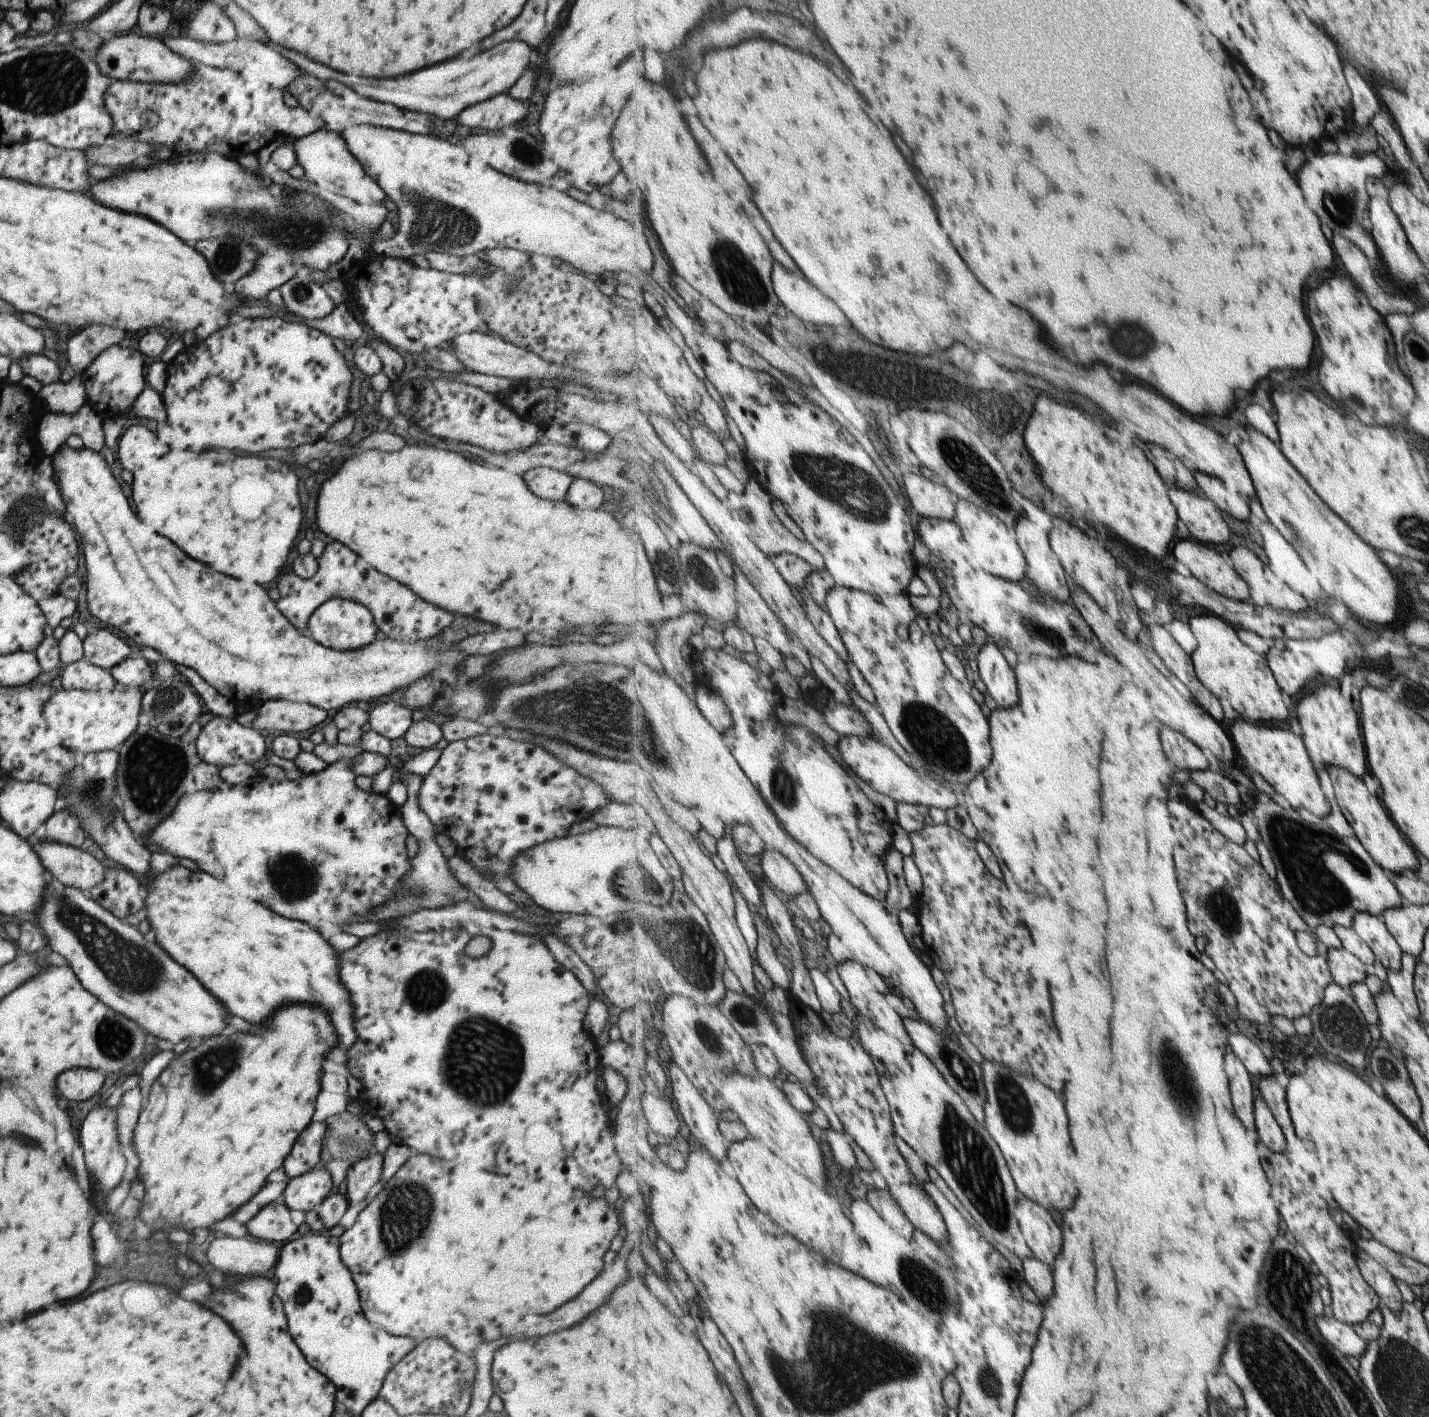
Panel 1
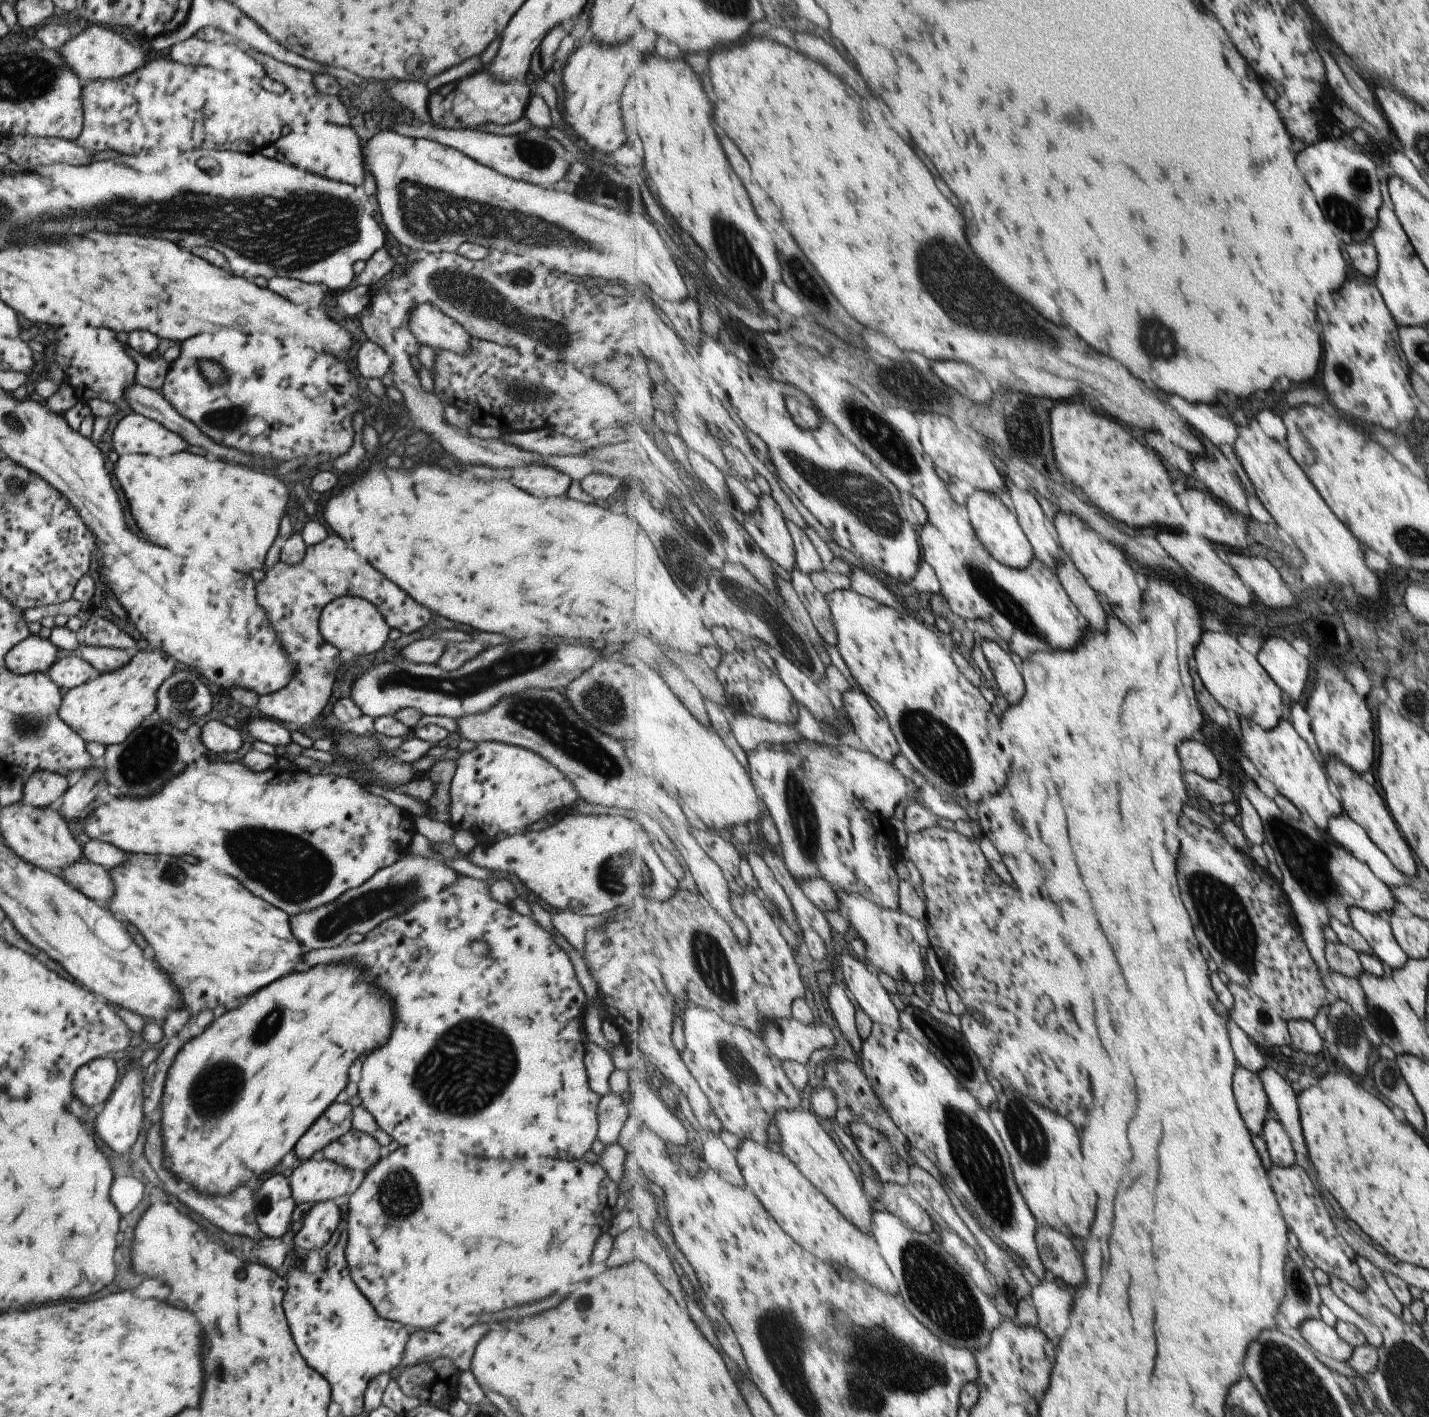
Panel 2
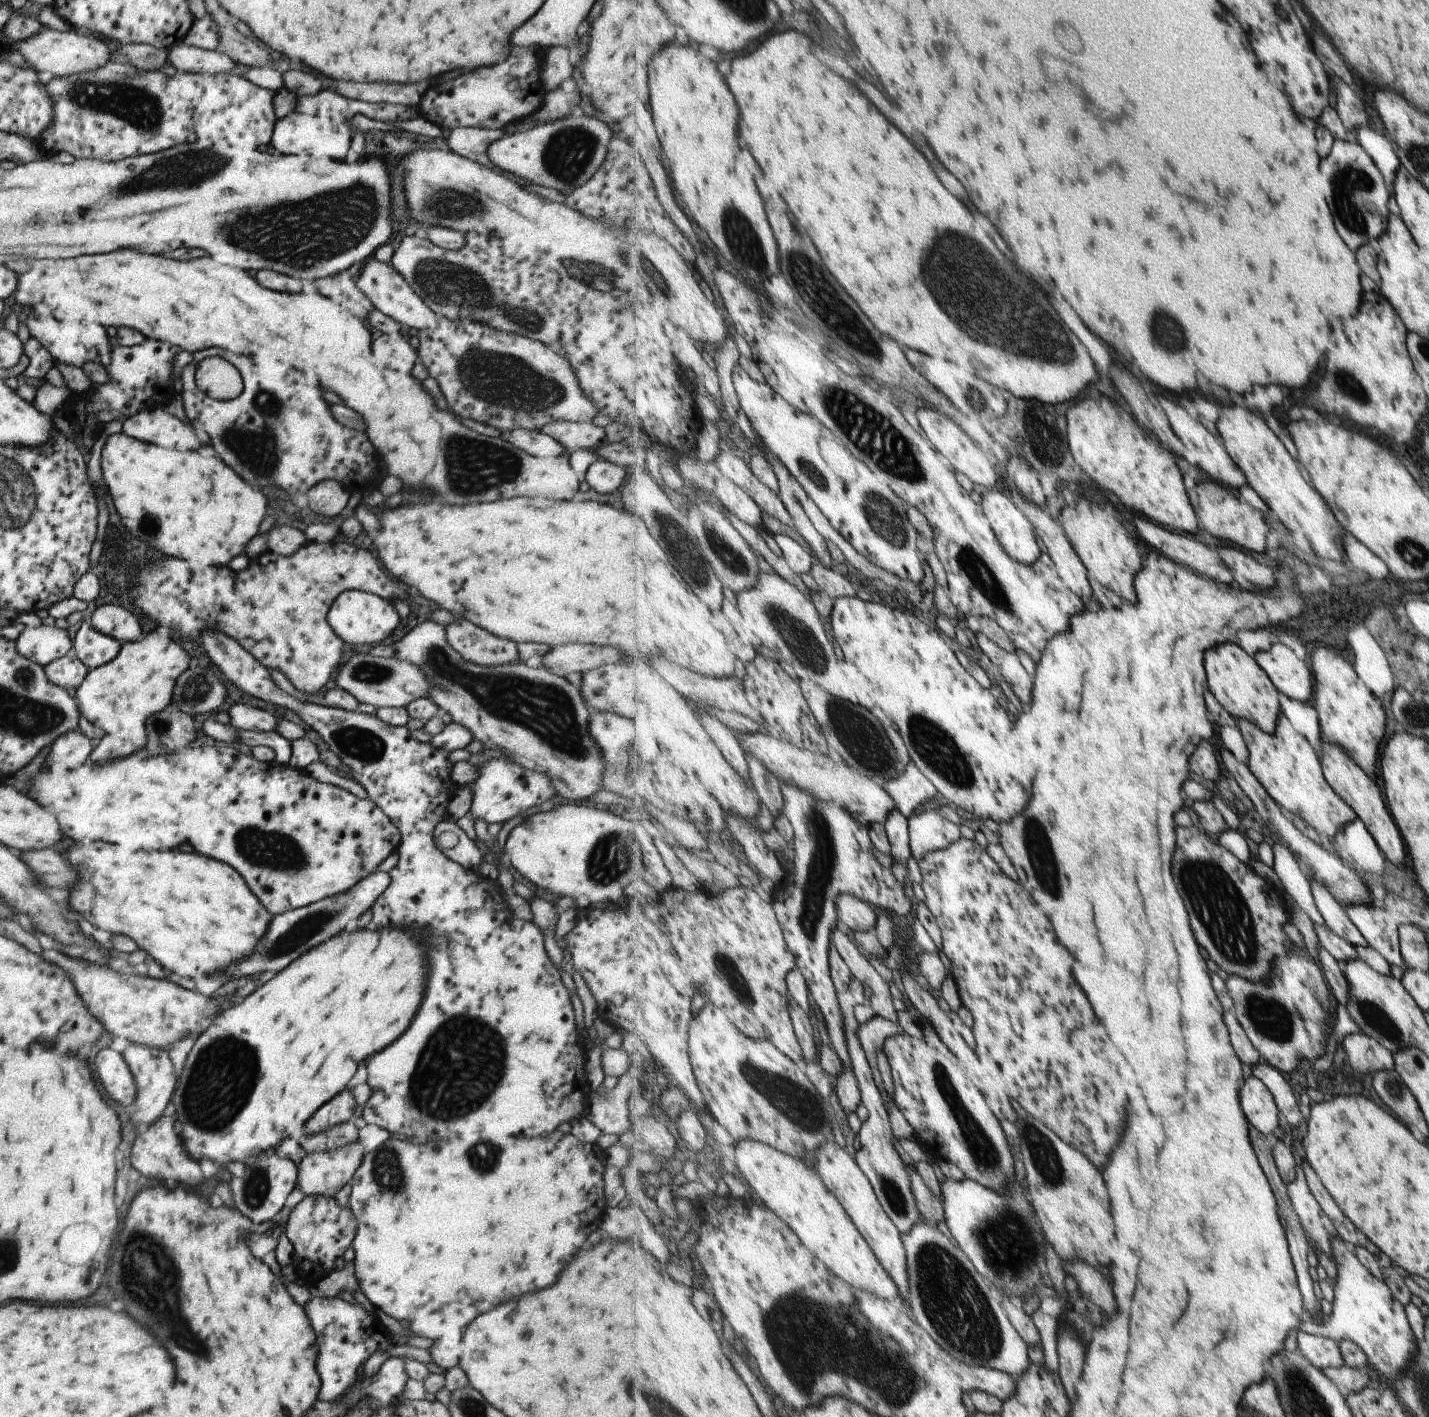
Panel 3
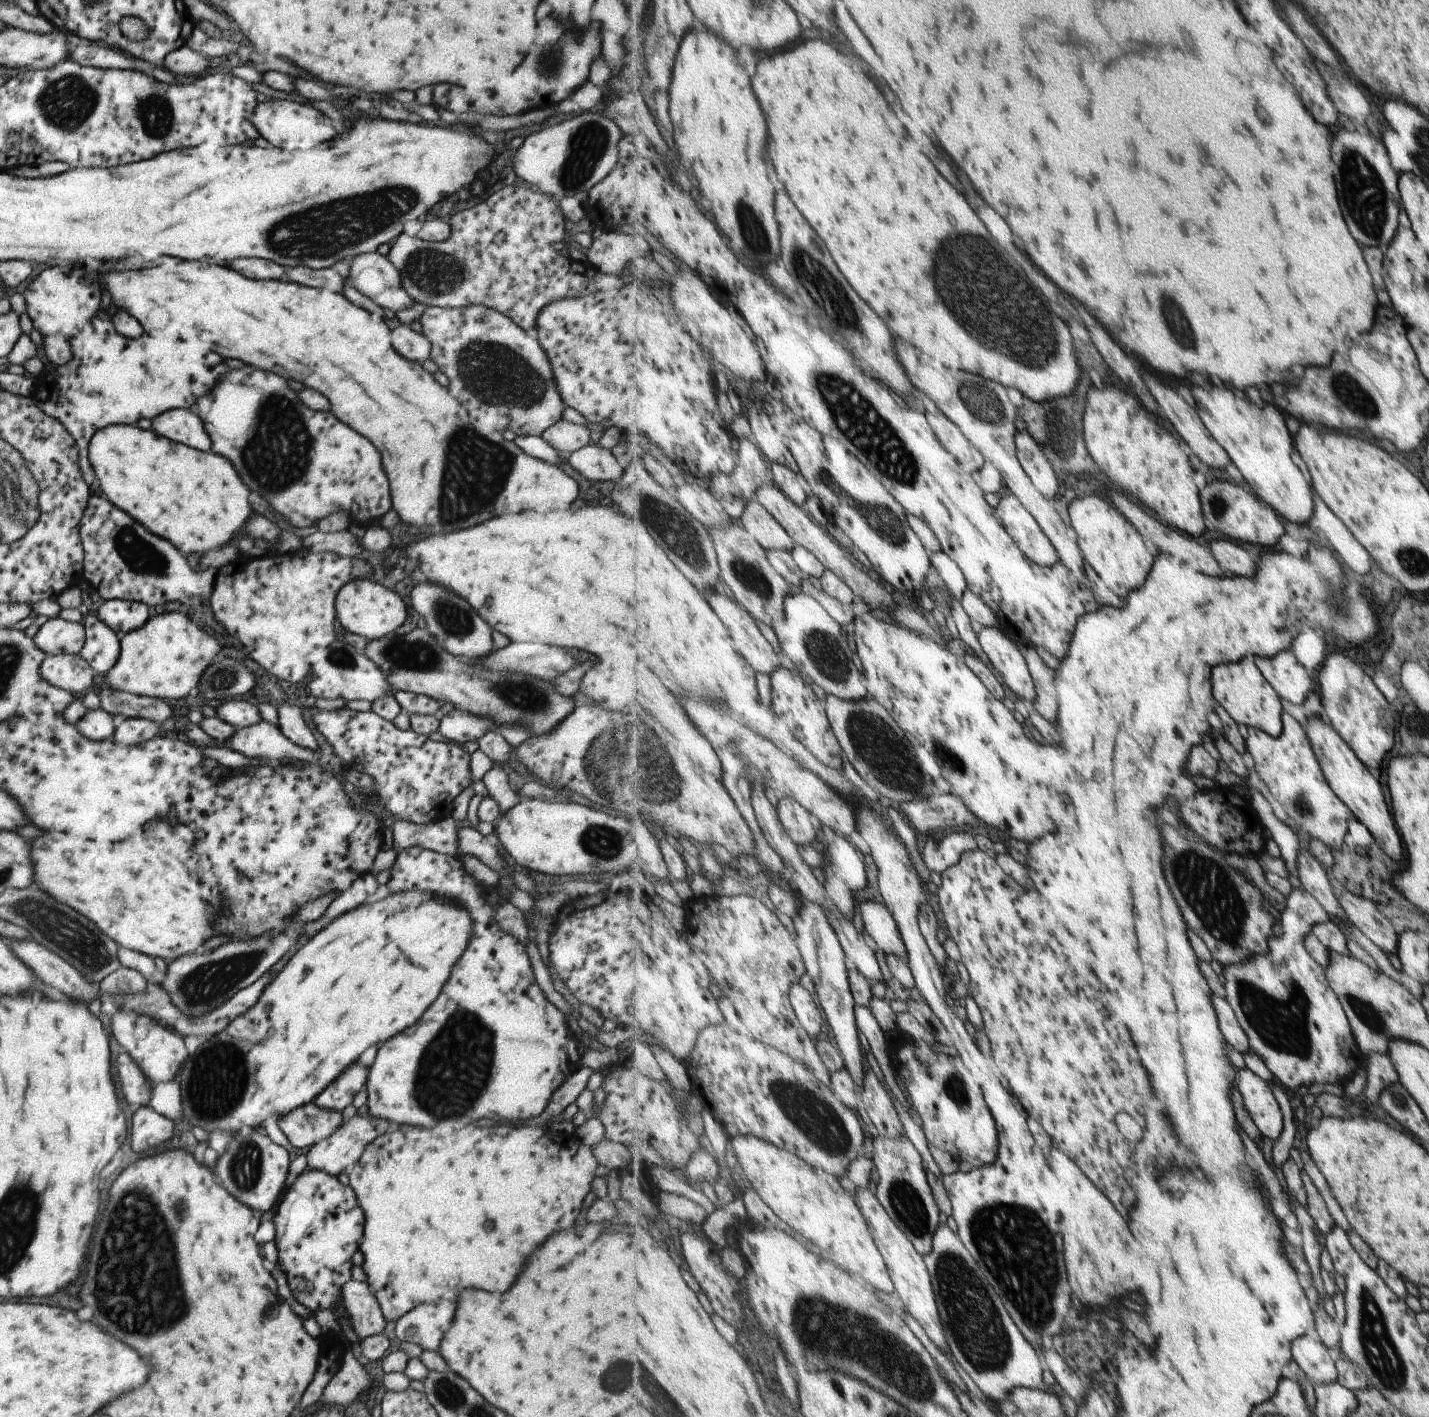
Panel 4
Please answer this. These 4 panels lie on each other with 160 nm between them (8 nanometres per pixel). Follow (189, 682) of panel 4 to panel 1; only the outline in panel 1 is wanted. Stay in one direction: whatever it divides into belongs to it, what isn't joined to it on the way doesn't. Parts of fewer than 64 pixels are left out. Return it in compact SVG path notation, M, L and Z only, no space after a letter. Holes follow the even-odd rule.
M114 684L110 691L86 691L62 689L53 694L43 705L43 720L57 740L75 757L116 748L135 730L141 721L140 700L143 687L128 687Z

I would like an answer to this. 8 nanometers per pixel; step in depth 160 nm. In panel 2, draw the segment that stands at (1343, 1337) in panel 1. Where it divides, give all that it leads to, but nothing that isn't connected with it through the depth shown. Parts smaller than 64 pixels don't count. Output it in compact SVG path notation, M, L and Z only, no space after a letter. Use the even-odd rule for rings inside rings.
M1305 1320L1298 1330L1307 1345L1319 1354L1338 1362L1347 1362L1351 1358L1351 1346L1341 1340L1334 1328L1327 1326L1322 1320Z

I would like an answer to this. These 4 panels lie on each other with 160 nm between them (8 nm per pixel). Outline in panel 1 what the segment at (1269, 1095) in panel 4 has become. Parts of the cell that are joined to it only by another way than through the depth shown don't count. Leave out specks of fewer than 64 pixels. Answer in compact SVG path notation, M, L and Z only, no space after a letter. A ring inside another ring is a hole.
M1233 1052L1227 1054L1227 1074L1231 1074L1231 1092L1235 1110L1239 1110L1239 1118L1249 1130L1256 1130L1255 1118L1255 1084L1249 1069L1235 1056Z

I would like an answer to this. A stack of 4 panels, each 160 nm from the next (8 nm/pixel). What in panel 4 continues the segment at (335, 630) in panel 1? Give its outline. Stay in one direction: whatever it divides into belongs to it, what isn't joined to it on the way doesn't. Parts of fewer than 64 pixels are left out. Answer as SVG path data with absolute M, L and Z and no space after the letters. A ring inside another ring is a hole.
M359 578L339 588L334 599L334 616L345 632L371 641L383 638L400 627L405 622L407 610L401 598L388 585Z

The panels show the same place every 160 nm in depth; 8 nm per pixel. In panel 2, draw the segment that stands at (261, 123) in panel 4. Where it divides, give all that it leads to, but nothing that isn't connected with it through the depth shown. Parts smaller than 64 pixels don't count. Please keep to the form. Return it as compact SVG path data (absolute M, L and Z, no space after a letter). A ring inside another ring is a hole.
M321 124L317 128L303 126L301 130L291 130L289 134L281 136L273 144L277 153L287 158L287 162L295 166L303 166L305 170L331 178L331 180L341 180L351 186L359 186L363 180L363 161L361 148L357 142L357 136L350 126L337 126L337 124Z

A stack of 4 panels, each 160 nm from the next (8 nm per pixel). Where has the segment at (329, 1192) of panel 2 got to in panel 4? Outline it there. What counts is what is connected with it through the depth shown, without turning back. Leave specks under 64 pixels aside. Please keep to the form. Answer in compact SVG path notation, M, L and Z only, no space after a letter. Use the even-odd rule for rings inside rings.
M368 1113L363 1116L354 1115L351 1120L342 1122L329 1136L311 1145L306 1153L306 1166L309 1169L319 1169L327 1174L337 1176L341 1169L348 1171L351 1165L363 1154L365 1147L379 1134L385 1132L389 1124L381 1118L372 1117Z

